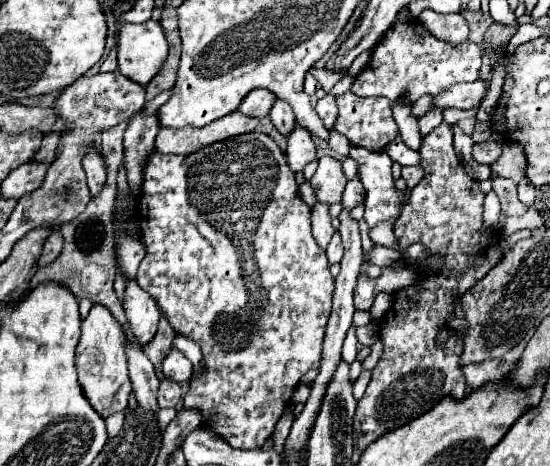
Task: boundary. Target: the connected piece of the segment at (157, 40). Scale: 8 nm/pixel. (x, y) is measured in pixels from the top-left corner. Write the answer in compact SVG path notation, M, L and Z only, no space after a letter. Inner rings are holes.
M159 21L123 25L119 31L119 71L135 83L147 85L167 57L167 39Z

